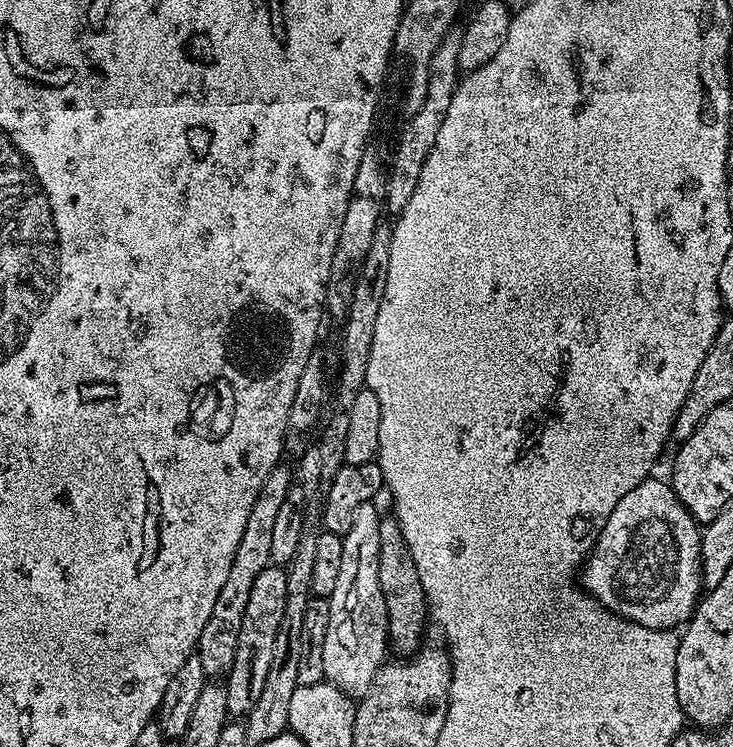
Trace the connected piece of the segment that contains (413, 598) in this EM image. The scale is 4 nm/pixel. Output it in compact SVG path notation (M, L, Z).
M388 514L380 522L380 553L378 554L378 586L382 586L382 598L386 598L388 615L388 639L397 657L411 658L420 651L424 636L424 620L429 619L428 603L418 582L418 566L410 558L410 550L402 538L395 515Z

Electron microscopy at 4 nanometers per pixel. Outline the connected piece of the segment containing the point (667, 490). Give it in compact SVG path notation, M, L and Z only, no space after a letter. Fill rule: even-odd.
M667 479L643 480L606 518L606 526L600 531L596 544L582 565L582 587L589 596L627 620L638 622L647 628L676 630L692 619L696 605L702 596L700 579L701 525L697 524L676 497Z

